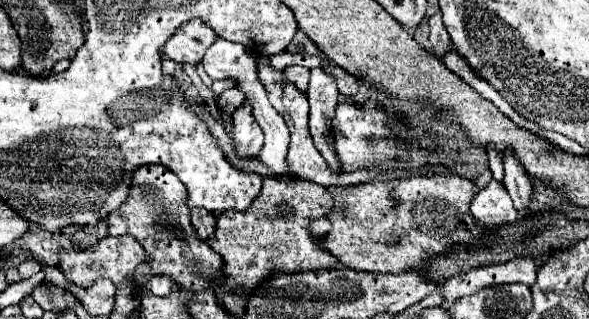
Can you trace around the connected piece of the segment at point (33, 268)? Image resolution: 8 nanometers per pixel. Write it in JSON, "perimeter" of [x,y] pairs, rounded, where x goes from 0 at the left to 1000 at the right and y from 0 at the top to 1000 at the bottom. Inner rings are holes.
{"perimeter":[[[51,812],[51,818],[37,818],[27,843],[37,862],[37,875],[48,875],[48,868],[54,868],[54,862],[61,862],[68,850],[68,824],[58,818],[58,812]]]}

